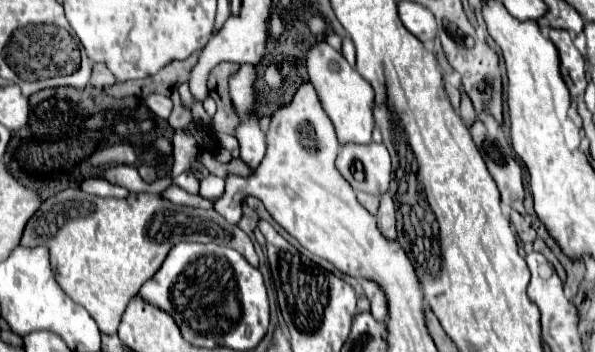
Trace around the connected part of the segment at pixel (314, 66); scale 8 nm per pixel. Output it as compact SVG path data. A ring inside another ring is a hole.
M324 39L318 41L308 53L306 53L306 71L310 77L310 83L314 85L320 105L330 117L330 121L336 127L336 135L340 143L370 143L372 141L372 129L374 129L374 117L372 117L372 105L374 105L374 91L372 85L354 69L348 65L348 61L338 53L334 47L330 47Z

